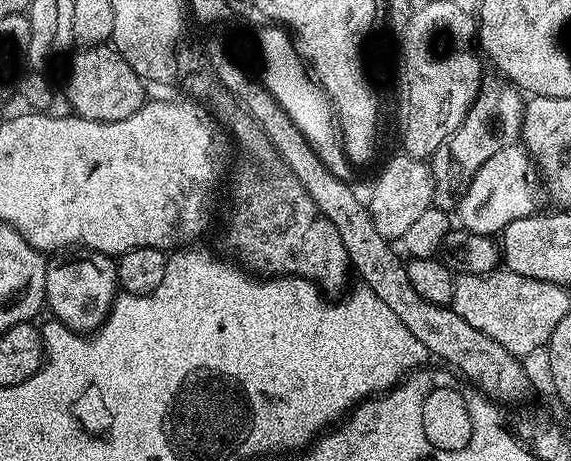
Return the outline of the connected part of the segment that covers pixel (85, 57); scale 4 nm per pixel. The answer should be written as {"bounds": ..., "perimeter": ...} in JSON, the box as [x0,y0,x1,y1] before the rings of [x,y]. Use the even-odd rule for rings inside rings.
{"bounds":[63,47,147,121],"perimeter":[[[87,47],[78,52],[69,67],[69,80],[63,87],[63,94],[71,101],[74,115],[91,121],[123,121],[147,102],[146,84],[114,47]]]}

